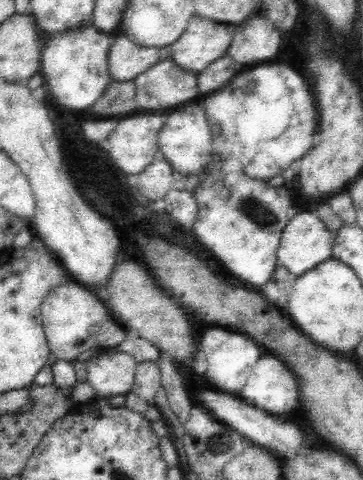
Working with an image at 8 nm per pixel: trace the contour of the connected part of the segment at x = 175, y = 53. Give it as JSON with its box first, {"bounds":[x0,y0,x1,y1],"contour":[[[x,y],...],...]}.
{"bounds":[168,16,239,74],"contour":[[[192,16],[180,38],[168,46],[172,60],[180,68],[197,74],[227,54],[233,34],[238,29],[239,25]]]}

